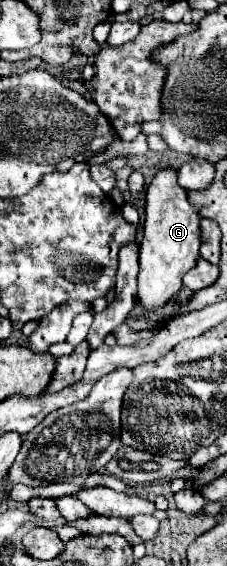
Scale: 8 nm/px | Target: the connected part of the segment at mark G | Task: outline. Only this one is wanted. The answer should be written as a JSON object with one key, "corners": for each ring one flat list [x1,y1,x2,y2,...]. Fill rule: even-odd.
{"corners":[[160,170,146,190,146,222,140,242,140,274,136,300,146,312,164,308,182,288,182,278,194,268,200,248,200,216,186,200,186,190,178,186,174,170]]}

